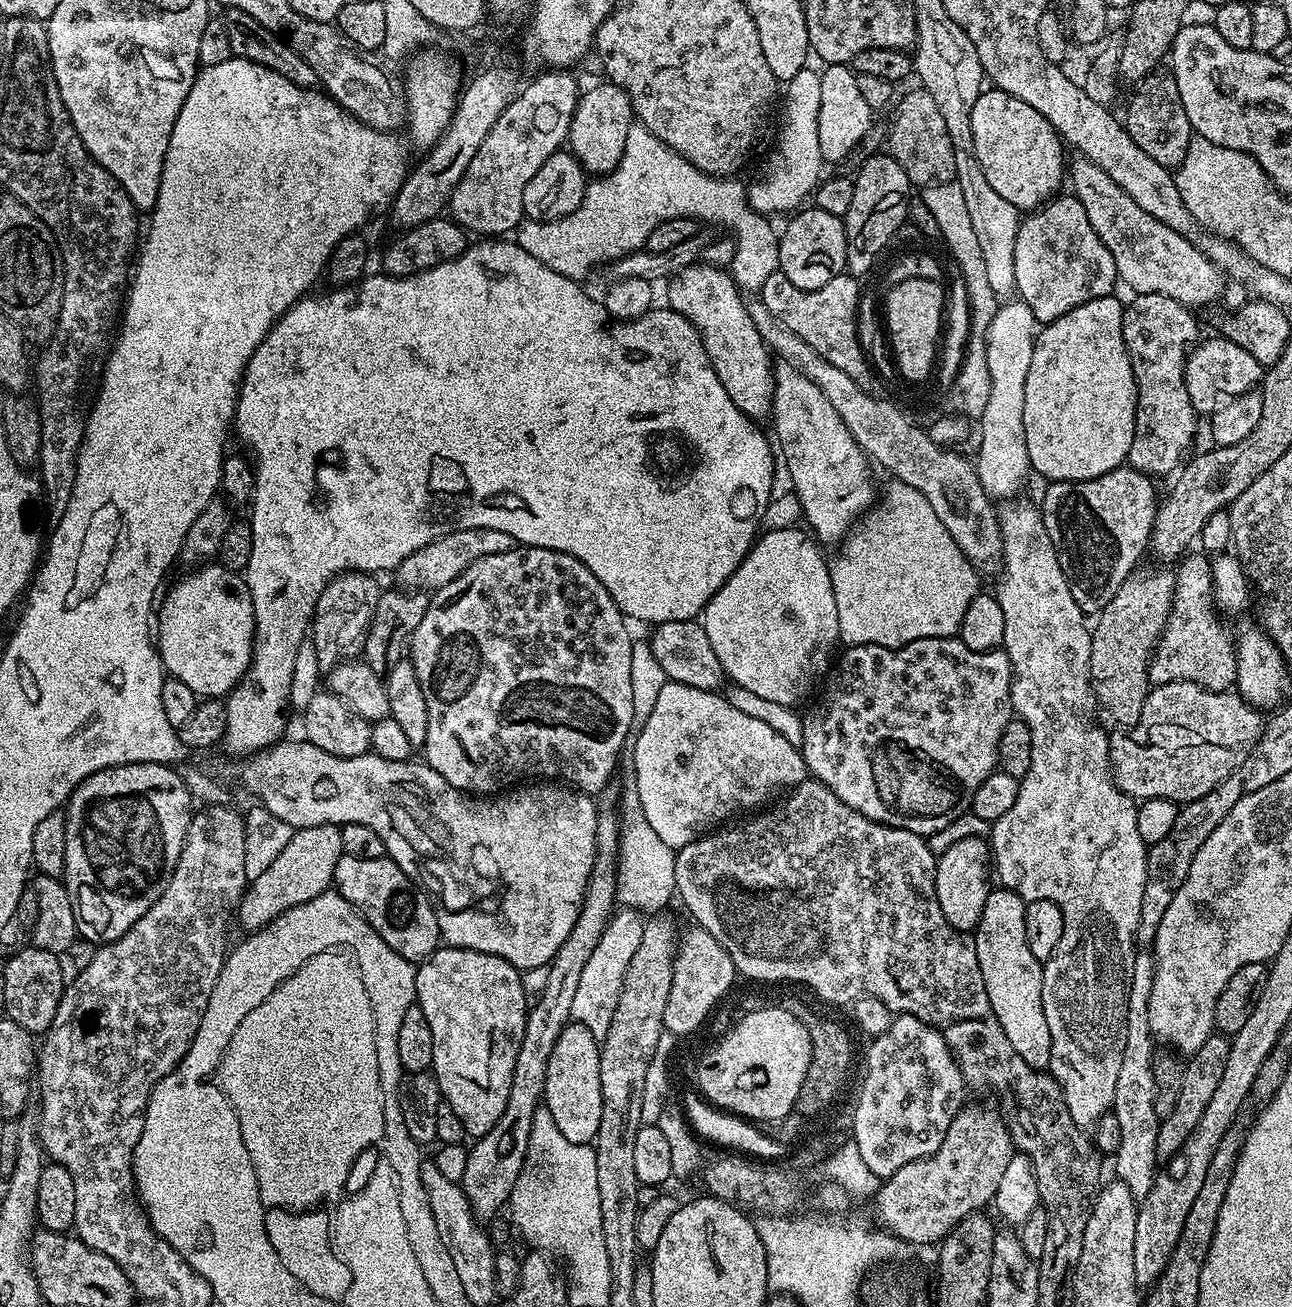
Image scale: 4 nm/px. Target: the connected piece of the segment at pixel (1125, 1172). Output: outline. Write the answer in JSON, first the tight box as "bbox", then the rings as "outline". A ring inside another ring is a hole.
{"bbox":[1111,951,1161,1201],"outline":[[[1137,951],[1128,995],[1126,1050],[1122,1050],[1122,1067],[1118,1073],[1118,1086],[1114,1086],[1114,1102],[1111,1109],[1118,1118],[1118,1127],[1122,1129],[1122,1140],[1118,1142],[1118,1150],[1114,1157],[1114,1163],[1116,1163],[1114,1174],[1127,1186],[1130,1194],[1135,1196],[1137,1201],[1144,1200],[1146,1194],[1150,1194],[1150,1186],[1154,1186],[1154,1178],[1158,1171],[1156,1146],[1161,1120],[1158,1114],[1154,1114],[1156,1101],[1156,1083],[1152,1069],[1154,1037],[1148,1021],[1148,1002],[1155,965],[1156,959],[1152,957],[1151,951]]]}

